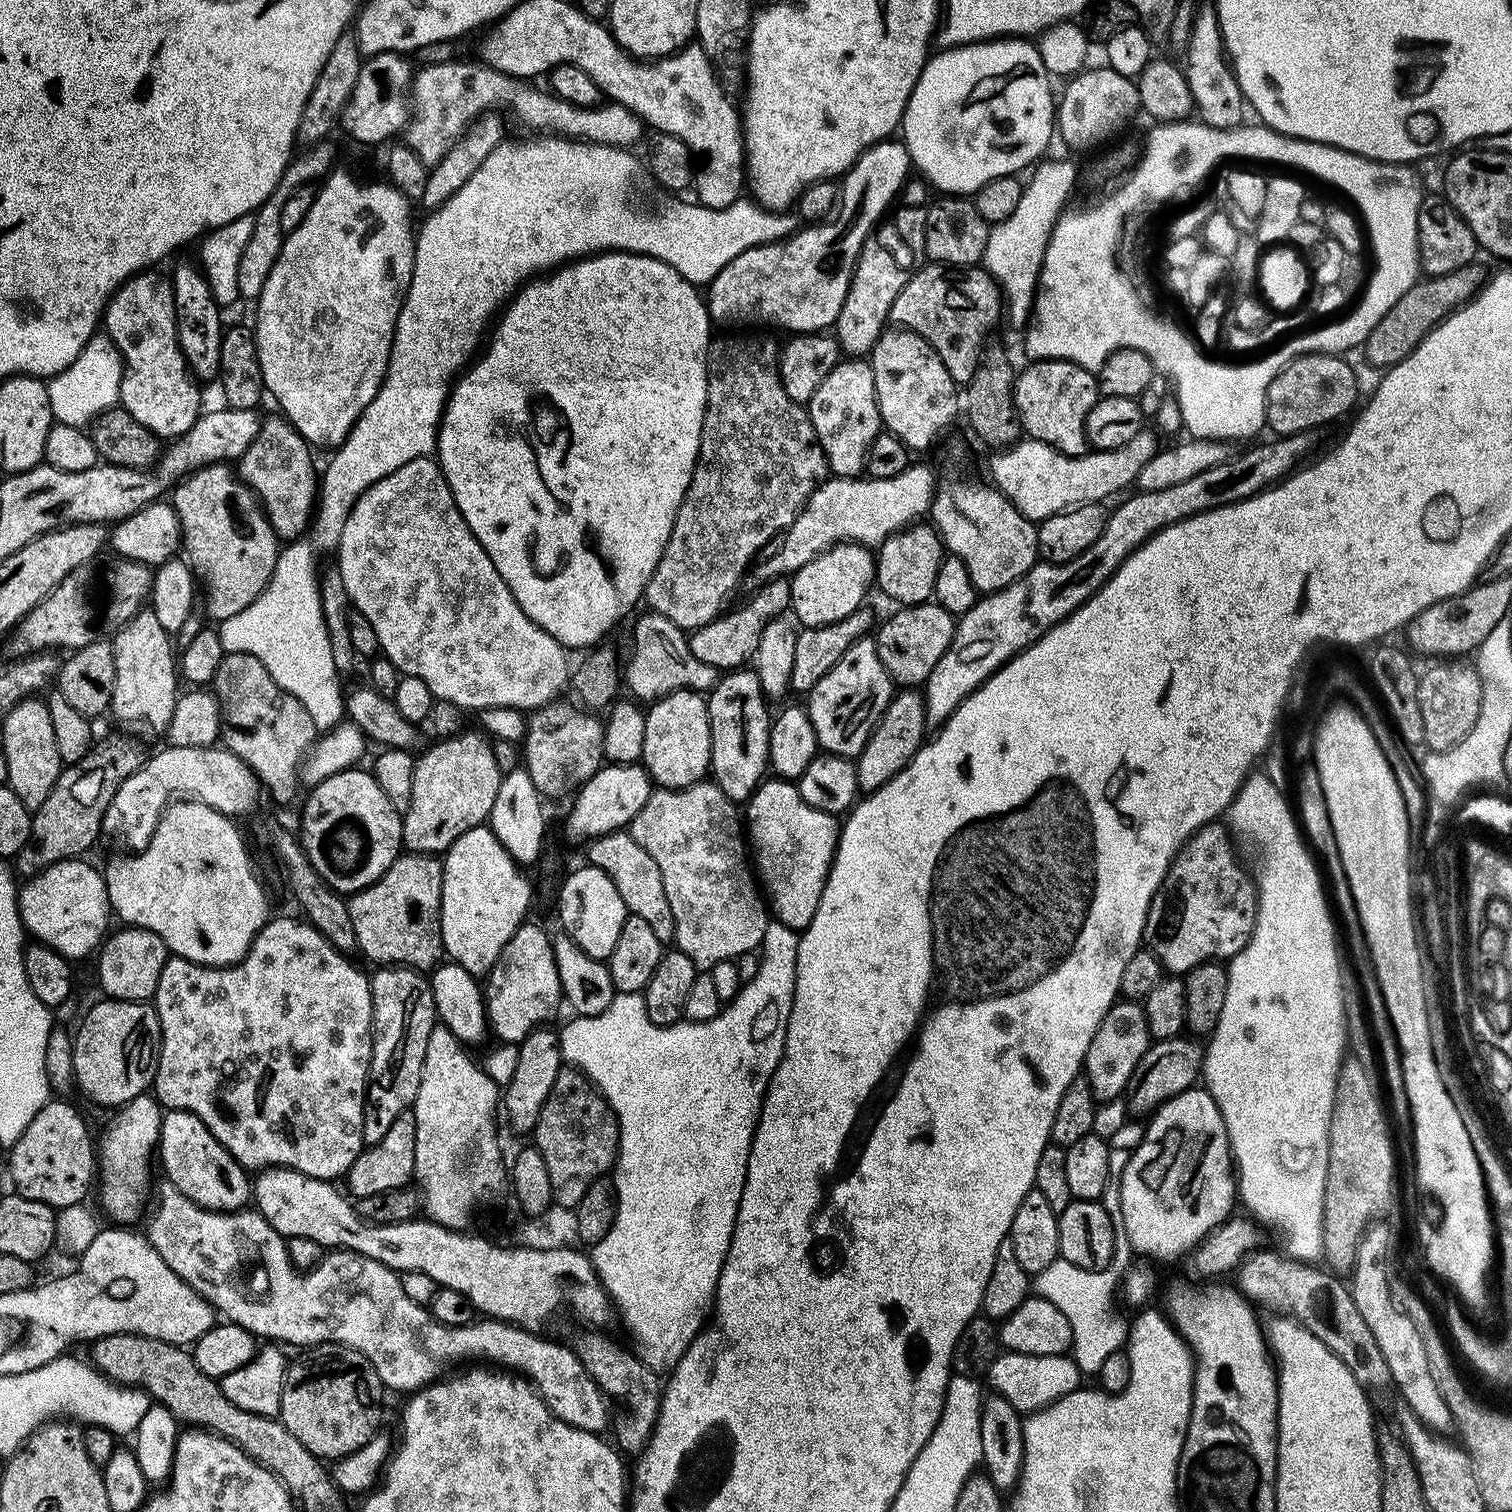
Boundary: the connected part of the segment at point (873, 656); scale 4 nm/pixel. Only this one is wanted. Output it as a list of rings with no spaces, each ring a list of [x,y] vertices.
[[[868,634],[860,637],[807,693],[806,707],[817,745],[829,756],[859,757],[893,695],[894,681],[878,658],[875,639]]]

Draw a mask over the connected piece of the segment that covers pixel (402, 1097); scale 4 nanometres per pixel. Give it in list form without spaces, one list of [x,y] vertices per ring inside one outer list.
[[[380,966],[375,970],[377,972],[374,974],[371,973],[370,976],[370,983],[372,985],[372,1066],[364,1106],[364,1121],[362,1122],[362,1138],[364,1139],[365,1145],[368,1146],[382,1142],[382,1137],[389,1132],[394,1118],[398,1118],[398,1114],[409,1111],[412,1105],[416,1103],[416,1095],[418,1094],[418,1086],[420,1085],[420,1072],[424,1069],[424,1059],[426,1058],[426,1042],[430,1038],[432,1029],[437,1027],[438,1024],[436,1003],[432,997],[432,986],[429,977],[423,971],[407,966]]]

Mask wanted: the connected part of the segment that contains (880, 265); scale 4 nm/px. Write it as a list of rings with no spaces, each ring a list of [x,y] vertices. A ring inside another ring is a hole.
[[[869,238],[862,246],[850,282],[850,290],[846,294],[846,302],[842,302],[842,310],[834,325],[834,335],[840,344],[841,353],[852,358],[871,353],[876,339],[885,332],[889,323],[894,298],[902,294],[906,282],[910,279],[909,269],[904,269],[903,262],[882,241],[876,239]]]

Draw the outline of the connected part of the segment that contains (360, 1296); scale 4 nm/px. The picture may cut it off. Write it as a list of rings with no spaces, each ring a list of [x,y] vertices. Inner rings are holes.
[[[288,1249],[284,1256],[252,1256],[252,1260],[236,1260],[228,1272],[228,1302],[229,1309],[236,1312],[234,1322],[257,1339],[301,1348],[315,1348],[319,1344],[345,1344],[347,1348],[353,1348],[371,1362],[385,1389],[411,1394],[417,1388],[441,1379],[447,1364],[481,1356],[484,1359],[481,1361],[489,1365],[527,1378],[543,1398],[545,1406],[562,1422],[597,1434],[603,1433],[608,1424],[609,1401],[569,1345],[567,1348],[564,1344],[543,1340],[543,1335],[491,1318],[480,1318],[457,1328],[439,1324],[425,1305],[406,1298],[400,1276],[372,1254],[332,1250],[311,1268],[297,1268]]]

